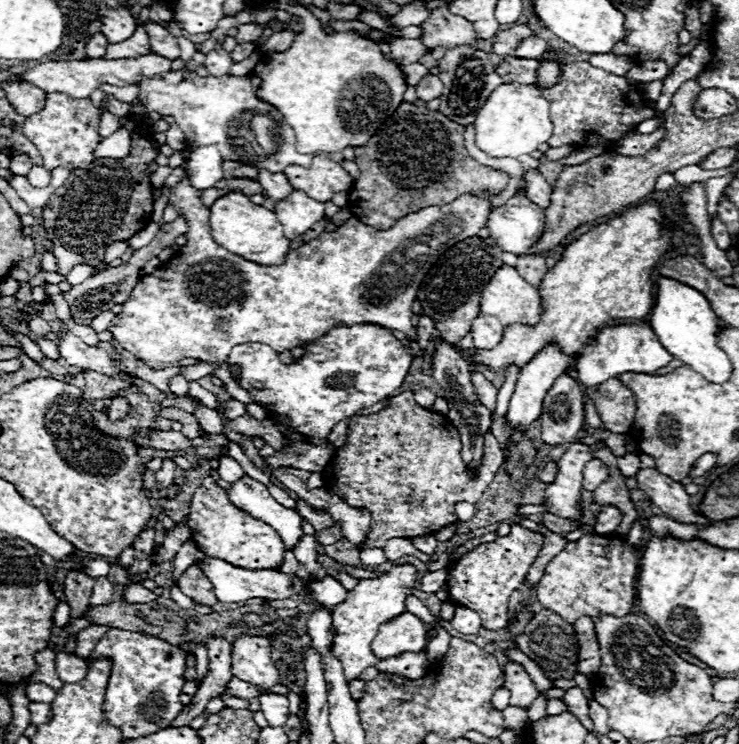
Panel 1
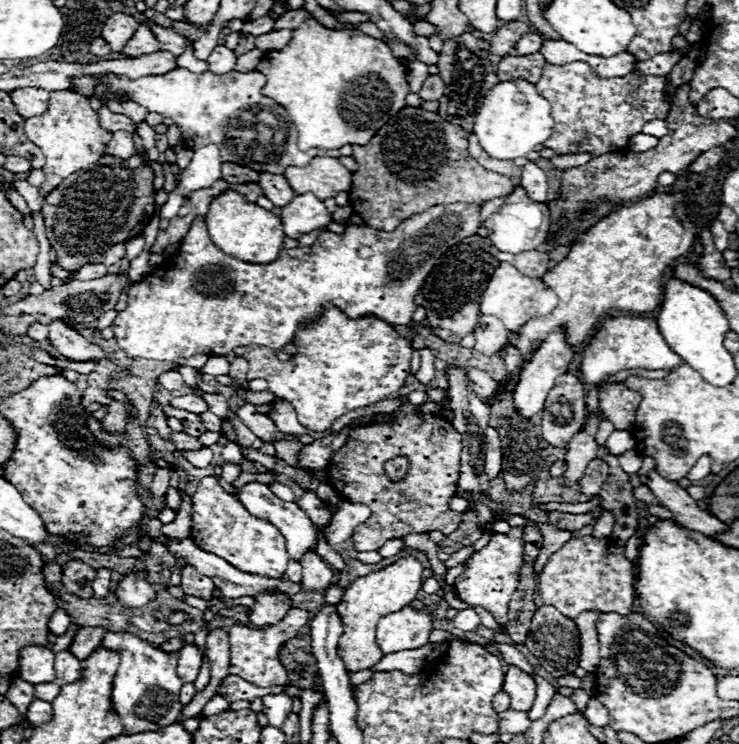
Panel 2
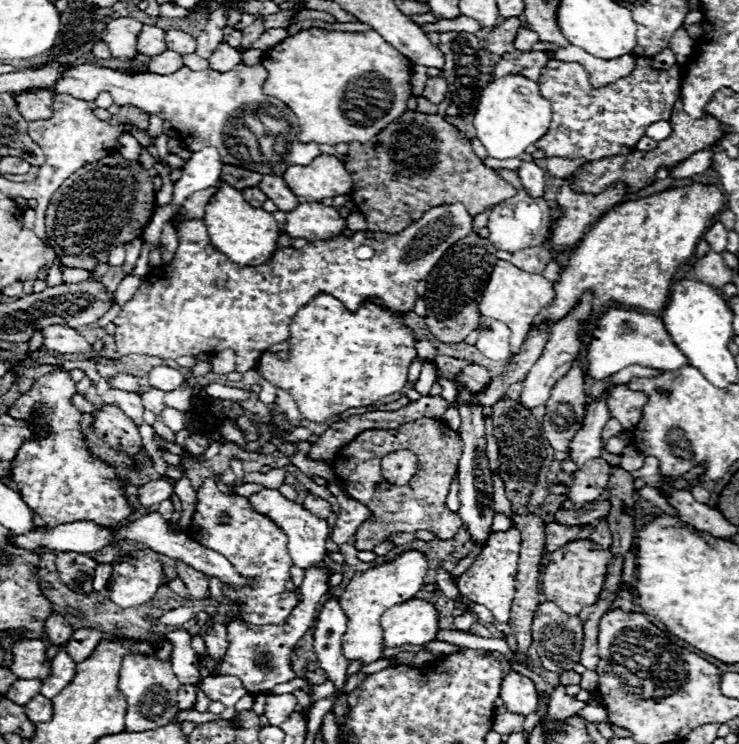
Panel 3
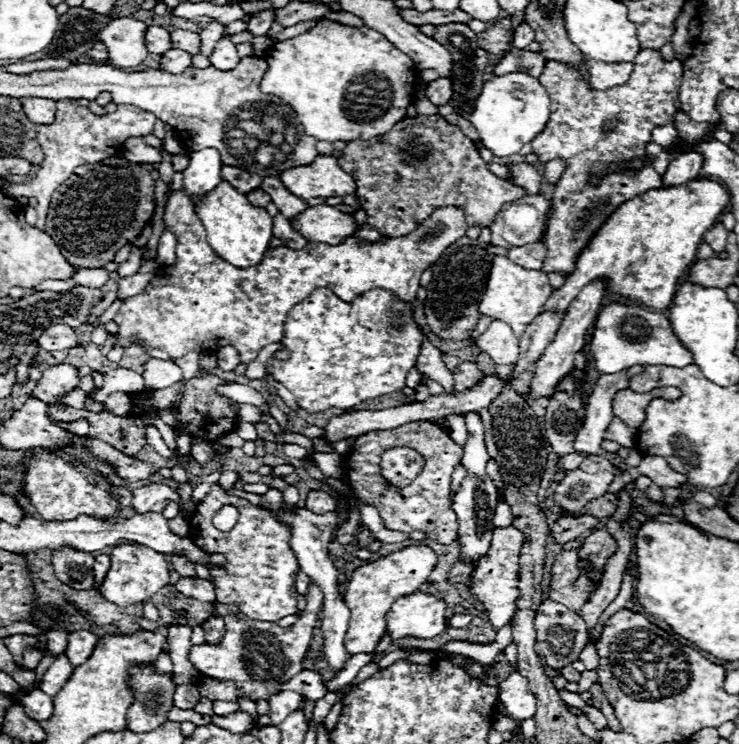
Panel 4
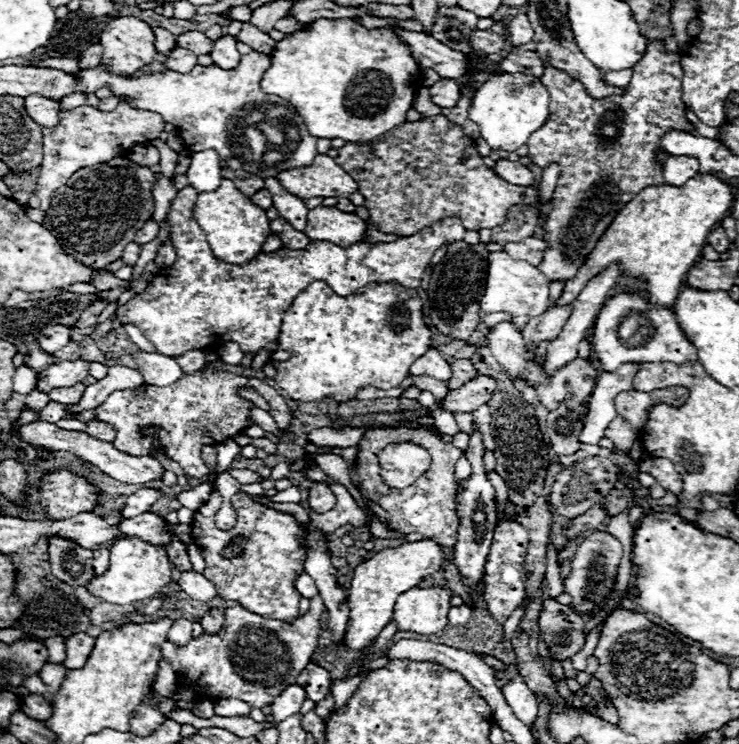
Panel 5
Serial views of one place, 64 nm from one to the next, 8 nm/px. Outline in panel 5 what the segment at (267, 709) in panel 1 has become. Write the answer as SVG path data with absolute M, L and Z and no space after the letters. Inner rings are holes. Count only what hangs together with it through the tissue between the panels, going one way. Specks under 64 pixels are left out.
M288 686L278 698L274 698L272 706L272 718L274 722L282 722L288 716L292 716L294 712L300 710L302 702L306 700L306 692L300 686Z

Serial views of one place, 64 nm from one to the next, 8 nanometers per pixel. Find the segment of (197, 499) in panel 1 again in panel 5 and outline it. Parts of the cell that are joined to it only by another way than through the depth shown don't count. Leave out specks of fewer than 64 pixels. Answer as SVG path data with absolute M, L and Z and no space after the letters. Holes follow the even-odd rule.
M214 490L210 498L196 510L192 522L194 544L202 550L202 558L206 560L204 576L216 586L218 596L222 596L224 600L240 602L240 606L248 612L274 620L296 618L302 596L294 588L294 580L304 570L304 550L300 548L302 526L294 520L294 516L256 504L248 494L238 492L232 496L232 506L238 512L238 522L232 530L224 532L214 524L214 514L220 506L222 496ZM236 536L246 538L244 552L236 558L222 558L220 552L228 548L228 544Z

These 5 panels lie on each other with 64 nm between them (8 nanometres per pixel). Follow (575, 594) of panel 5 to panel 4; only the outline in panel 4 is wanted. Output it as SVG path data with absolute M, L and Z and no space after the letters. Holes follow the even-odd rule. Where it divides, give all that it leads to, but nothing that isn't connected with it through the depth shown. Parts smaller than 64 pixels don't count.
M606 528L594 530L582 544L580 556L592 556L592 564L598 568L596 576L600 578L604 572L604 560L610 558L616 550L616 540L608 534Z

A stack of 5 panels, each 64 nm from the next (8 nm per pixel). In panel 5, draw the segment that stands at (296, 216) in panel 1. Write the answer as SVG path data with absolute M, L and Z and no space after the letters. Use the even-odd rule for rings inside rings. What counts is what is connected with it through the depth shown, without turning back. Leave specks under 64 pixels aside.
M318 206L308 212L304 234L310 240L326 240L338 246L350 246L362 240L366 222L356 214L340 212L332 206Z

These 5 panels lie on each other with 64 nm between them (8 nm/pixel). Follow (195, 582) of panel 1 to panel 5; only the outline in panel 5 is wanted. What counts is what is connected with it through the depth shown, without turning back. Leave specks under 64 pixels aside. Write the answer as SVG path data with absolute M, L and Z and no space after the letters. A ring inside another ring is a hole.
M176 538L168 550L168 556L170 556L170 562L180 570L180 572L188 572L192 570L192 564L190 564L190 558L186 554L186 546Z

